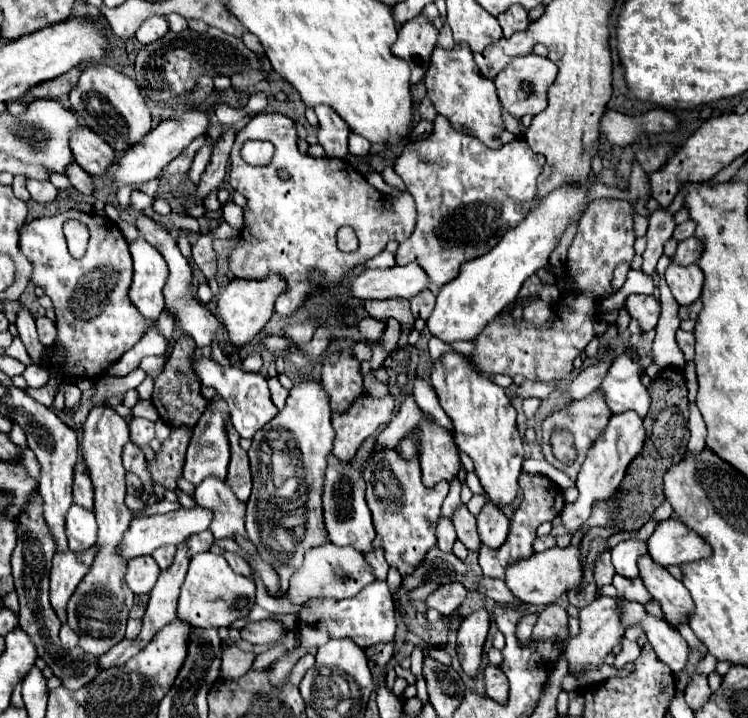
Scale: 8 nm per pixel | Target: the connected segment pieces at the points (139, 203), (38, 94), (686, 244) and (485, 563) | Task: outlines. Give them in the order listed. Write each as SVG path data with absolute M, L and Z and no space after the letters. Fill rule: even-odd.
M138 190L138 192L132 192L132 202L130 202L130 206L132 206L134 212L138 212L138 214L150 212L152 202L154 202L154 198L148 196L148 194L144 194L144 192L140 192L140 190Z
M72 68L70 72L58 76L56 80L48 80L46 84L38 84L38 88L32 88L30 94L34 98L44 98L44 100L52 100L52 98L60 98L64 94L70 92L70 88L74 86L74 82L78 82L80 76L80 68Z
M692 236L692 238L686 238L678 244L678 250L672 256L672 260L682 266L688 266L688 264L696 262L702 256L702 252L704 252L704 242L700 238Z
M522 472L520 474L520 488L522 488L522 502L516 508L514 516L512 516L512 524L510 524L510 532L506 542L500 548L488 548L482 546L480 548L480 566L482 566L482 574L484 576L492 576L492 578L504 578L504 570L506 566L510 566L514 560L522 560L526 556L534 554L532 542L536 540L536 528L542 522L552 522L554 516L558 516L564 508L564 492L558 484L554 484L550 478L542 476L542 474L530 474L530 472Z

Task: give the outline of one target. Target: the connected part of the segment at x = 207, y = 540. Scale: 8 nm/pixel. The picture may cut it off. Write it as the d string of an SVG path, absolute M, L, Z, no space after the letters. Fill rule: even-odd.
M204 530L204 532L198 532L198 534L192 534L188 538L188 544L190 544L190 556L198 554L198 552L204 552L204 550L210 550L214 542L214 534L210 530Z

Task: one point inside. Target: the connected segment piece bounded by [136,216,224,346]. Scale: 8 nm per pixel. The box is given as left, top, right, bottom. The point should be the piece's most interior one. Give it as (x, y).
(191, 317)

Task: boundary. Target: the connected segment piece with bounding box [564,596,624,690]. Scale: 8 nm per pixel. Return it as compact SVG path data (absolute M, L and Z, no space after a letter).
M598 596L594 602L590 602L588 606L580 608L580 634L568 642L566 652L564 652L564 658L568 660L568 666L570 666L568 672L570 672L570 676L576 678L578 690L586 690L586 688L592 686L592 682L582 676L584 666L588 666L588 664L596 664L596 666L604 664L604 658L612 652L612 648L624 636L624 628L622 628L622 624L618 624L618 614L614 612L614 600L616 598Z

